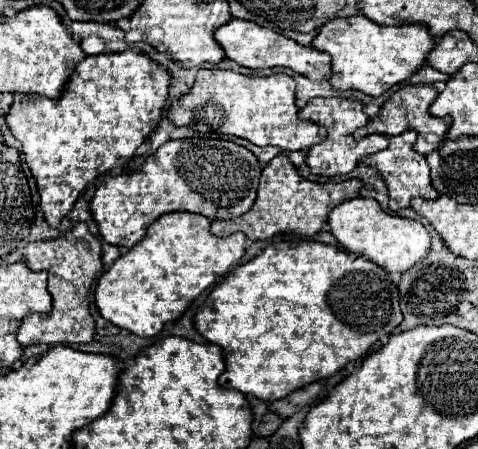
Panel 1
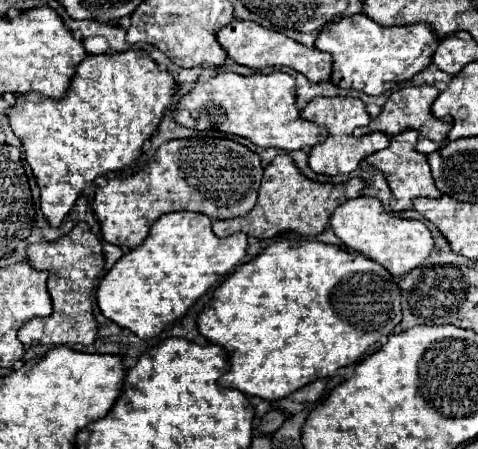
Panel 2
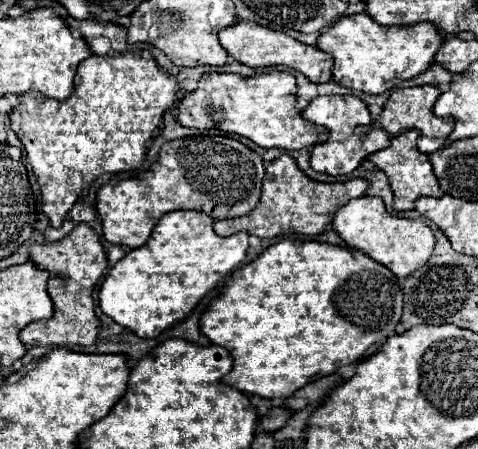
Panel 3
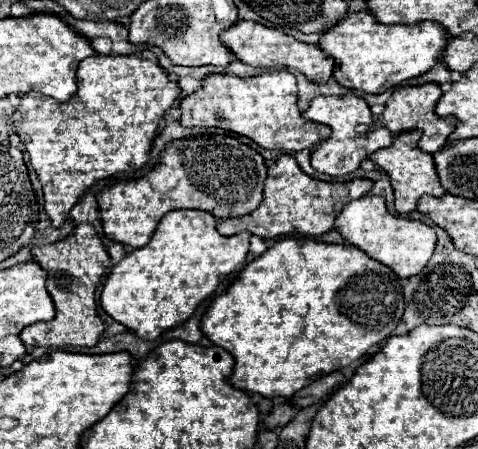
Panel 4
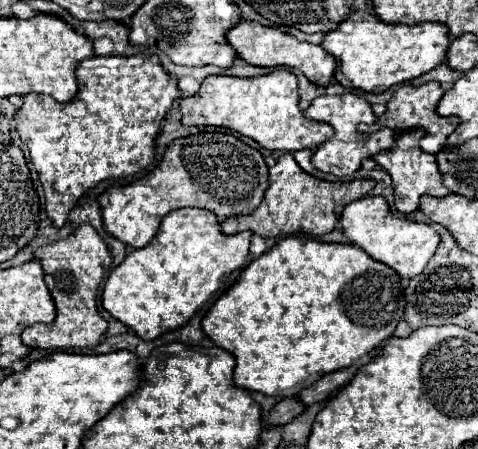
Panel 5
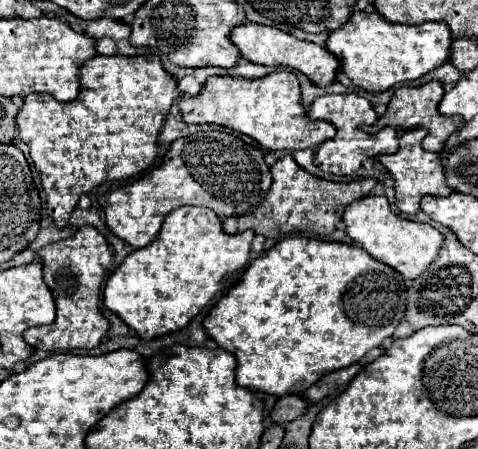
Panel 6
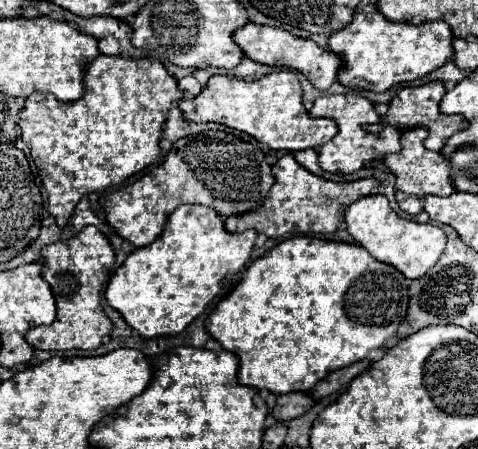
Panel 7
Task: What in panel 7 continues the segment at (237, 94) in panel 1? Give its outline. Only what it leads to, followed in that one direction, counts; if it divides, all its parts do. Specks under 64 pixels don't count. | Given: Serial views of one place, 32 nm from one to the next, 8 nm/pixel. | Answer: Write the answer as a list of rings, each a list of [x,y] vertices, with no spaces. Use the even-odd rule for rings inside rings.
[[[278,70],[272,72],[260,80],[242,80],[232,76],[212,76],[204,90],[190,100],[180,100],[178,108],[184,114],[186,122],[216,122],[224,124],[228,128],[234,128],[238,132],[246,132],[252,138],[256,138],[260,144],[268,146],[270,150],[306,150],[306,148],[318,148],[320,144],[328,142],[336,136],[336,124],[328,118],[310,118],[304,104],[302,104],[302,88],[292,70]]]

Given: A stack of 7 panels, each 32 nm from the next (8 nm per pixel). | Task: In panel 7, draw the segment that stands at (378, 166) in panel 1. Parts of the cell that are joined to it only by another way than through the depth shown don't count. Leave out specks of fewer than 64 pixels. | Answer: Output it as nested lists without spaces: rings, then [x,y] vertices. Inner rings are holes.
[[[426,128],[404,130],[402,138],[400,138],[402,150],[398,154],[388,154],[382,158],[382,162],[396,176],[396,202],[398,202],[400,210],[404,210],[408,214],[422,212],[422,198],[428,194],[450,196],[454,192],[454,186],[450,182],[450,164],[440,152],[430,152],[424,148],[426,136],[428,136]]]

